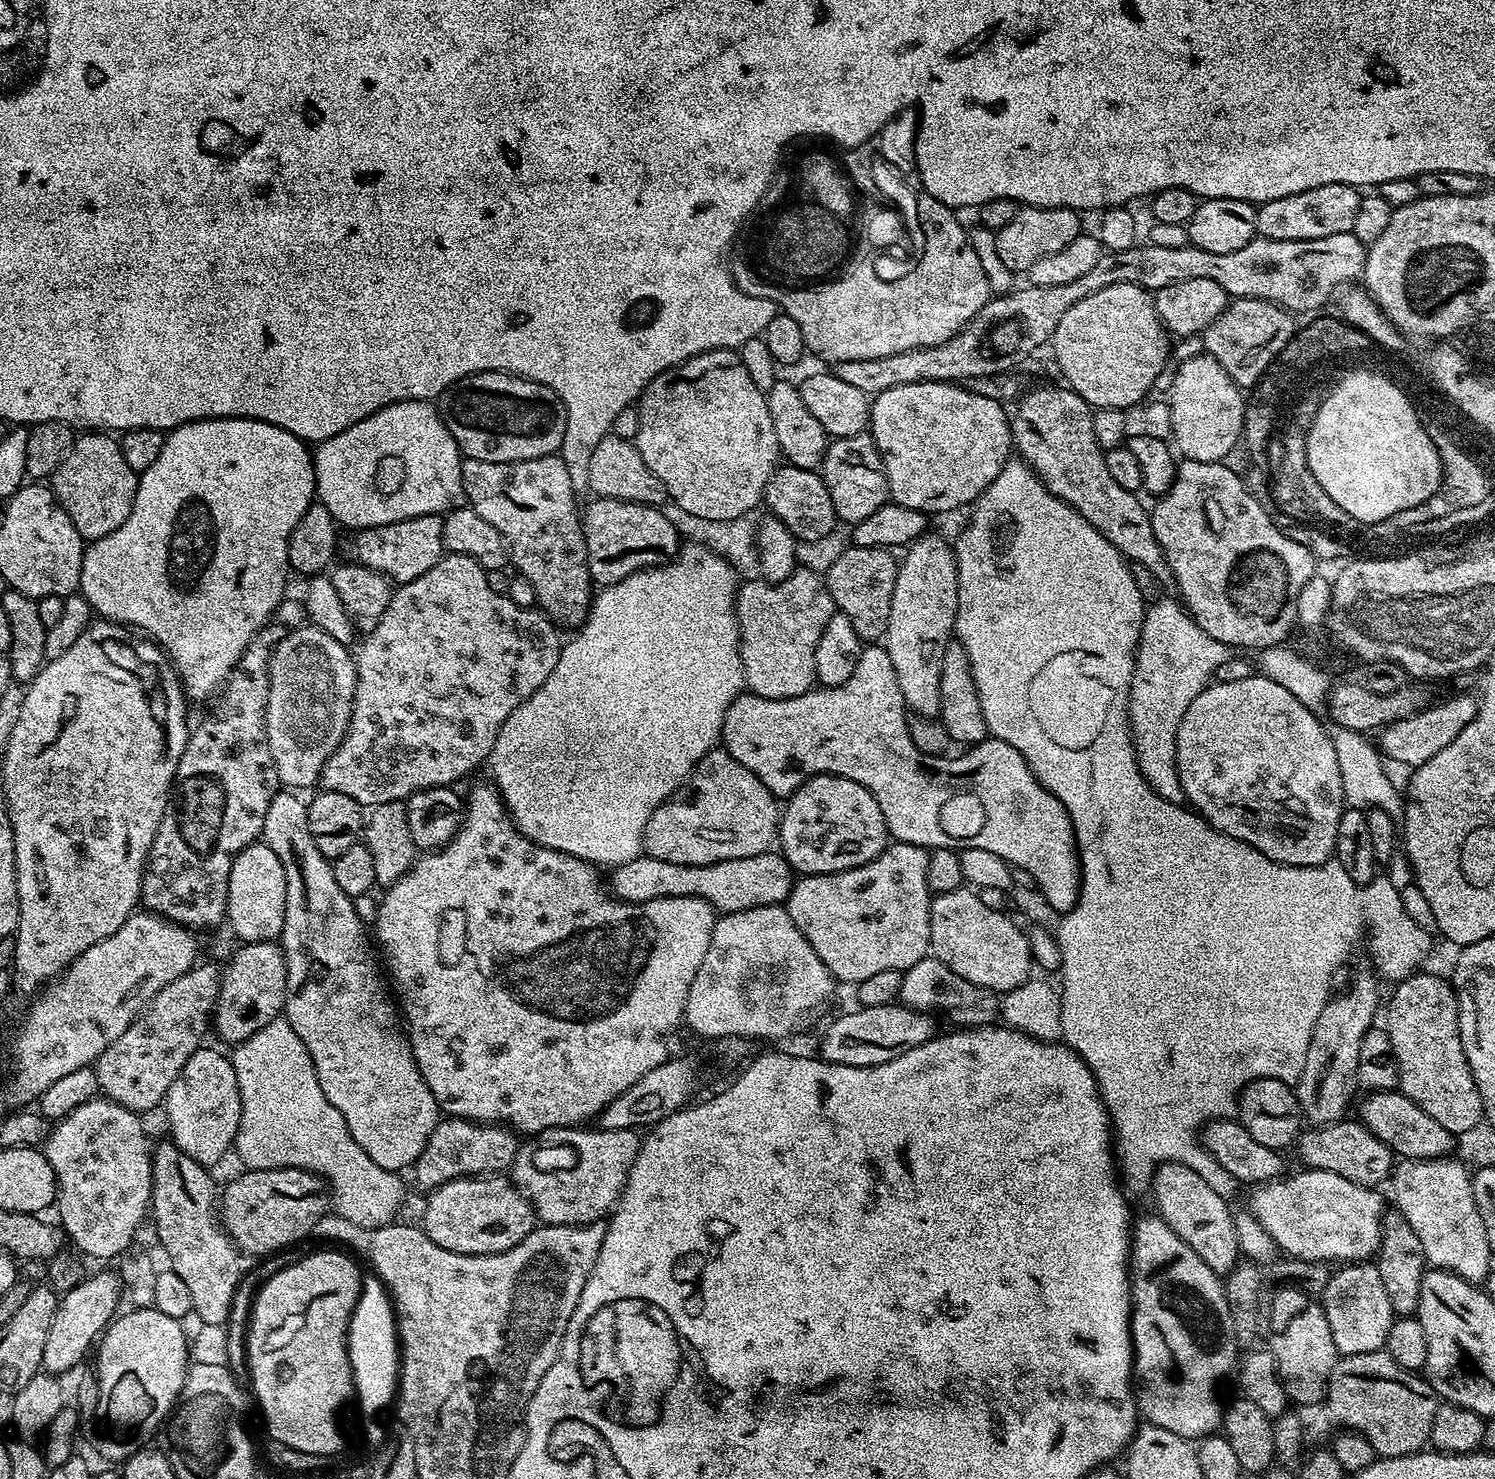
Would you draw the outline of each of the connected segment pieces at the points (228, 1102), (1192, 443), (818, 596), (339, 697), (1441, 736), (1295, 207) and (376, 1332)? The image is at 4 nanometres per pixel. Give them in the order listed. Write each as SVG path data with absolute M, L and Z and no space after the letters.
M201 1046L190 1062L182 1066L162 1105L162 1112L168 1115L168 1128L172 1131L171 1143L177 1144L190 1158L194 1158L194 1162L205 1166L218 1162L218 1158L235 1145L240 1125L229 1057L208 1047Z
M1199 354L1178 368L1170 388L1172 438L1177 451L1187 460L1219 463L1234 449L1242 434L1245 393L1226 374L1216 359Z
M803 566L797 567L784 581L769 583L756 578L749 584L741 583L736 593L736 621L740 627L740 657L747 691L775 700L794 698L812 691L817 683L814 650L818 650L818 638L822 638L826 622L830 622L835 613L836 603L830 598L823 575Z
M296 626L272 651L268 673L270 694L266 702L266 738L281 785L288 790L315 789L334 750L348 733L352 703L356 693L356 662L342 642L311 626Z
M1456 696L1453 700L1444 700L1441 704L1425 707L1423 710L1414 713L1405 720L1396 720L1393 724L1387 725L1379 733L1378 748L1389 761L1397 760L1400 764L1409 764L1409 769L1415 770L1420 765L1430 762L1438 750L1446 750L1470 722L1474 722L1476 709L1478 707L1477 697Z
M1331 184L1302 190L1302 194L1290 194L1290 198L1274 198L1274 202L1266 202L1256 209L1257 233L1271 240L1313 240L1330 238L1330 234L1346 234L1354 226L1361 195L1361 189L1353 184Z
M374 1276L365 1277L361 1298L348 1325L348 1357L351 1360L356 1404L368 1418L378 1415L395 1401L399 1385L399 1337L391 1297L383 1283Z

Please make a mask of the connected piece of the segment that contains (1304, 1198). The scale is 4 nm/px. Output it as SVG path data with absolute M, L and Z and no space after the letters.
M1304 1168L1293 1176L1272 1179L1259 1183L1251 1189L1247 1207L1251 1209L1260 1225L1266 1229L1281 1253L1298 1260L1323 1260L1333 1262L1368 1262L1380 1250L1380 1239L1384 1229L1386 1205L1375 1187L1367 1188L1361 1184L1342 1178L1325 1168Z

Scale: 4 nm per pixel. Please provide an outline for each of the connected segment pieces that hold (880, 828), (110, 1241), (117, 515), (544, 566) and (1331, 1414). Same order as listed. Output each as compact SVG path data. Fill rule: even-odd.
M834 774L812 776L783 805L778 848L793 873L821 876L845 872L878 858L889 843L886 818L882 818L874 794L850 778Z
M93 1098L82 1102L82 1106L78 1106L78 1110L70 1110L70 1114L66 1114L66 1118L55 1121L55 1123L52 1124L52 1132L48 1135L48 1141L42 1146L44 1156L50 1162L50 1166L56 1175L56 1202L54 1208L55 1211L60 1211L58 1223L60 1227L64 1229L65 1237L67 1237L71 1243L73 1240L73 1242L77 1244L75 1247L79 1249L85 1257L93 1256L96 1260L112 1260L115 1256L120 1255L120 1257L123 1257L125 1253L128 1252L126 1250L131 1246L132 1239L135 1238L136 1231L140 1228L140 1223L146 1220L146 1217L149 1215L150 1205L152 1203L153 1149L150 1147L150 1144L148 1148L148 1136L144 1133L144 1124L140 1120L143 1119L141 1119L137 1113L126 1110L126 1106L122 1106L118 1102L107 1098Z
M92 430L75 437L72 449L50 477L50 487L66 514L70 514L78 534L91 542L106 538L106 534L118 530L130 518L137 479L138 473L130 470L122 454L119 439L107 431Z
M559 455L530 458L522 462L482 462L465 459L462 463L462 482L467 503L508 544L510 564L519 575L524 576L534 586L537 605L557 625L579 626L588 619L594 599L594 581L588 569L588 551L582 523L581 505L576 505L578 494L570 480L570 470Z
M1386 1350L1346 1356L1336 1361L1336 1370L1319 1409L1320 1420L1313 1422L1312 1430L1310 1426L1310 1436L1320 1440L1333 1430L1347 1430L1366 1438L1377 1457L1409 1456L1425 1451L1437 1403L1436 1392L1427 1379L1398 1366Z

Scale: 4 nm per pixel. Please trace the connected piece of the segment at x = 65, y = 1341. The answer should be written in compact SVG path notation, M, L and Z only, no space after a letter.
M115 1271L85 1275L83 1282L74 1286L74 1290L63 1293L57 1299L56 1313L50 1322L50 1335L46 1337L43 1371L59 1374L70 1370L70 1366L85 1363L88 1347L90 1352L117 1315L120 1296L122 1300L122 1280Z

